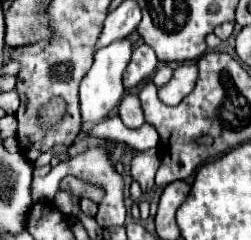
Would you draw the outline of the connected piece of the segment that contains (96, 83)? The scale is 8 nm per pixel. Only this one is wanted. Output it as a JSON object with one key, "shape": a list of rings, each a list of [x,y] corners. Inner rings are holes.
{"shape":[[[128,38],[116,40],[108,48],[102,48],[100,52],[94,54],[94,64],[80,82],[80,114],[84,122],[100,122],[108,118],[110,112],[120,104],[124,96],[122,74],[130,62],[130,54],[132,54],[132,44]]]}

